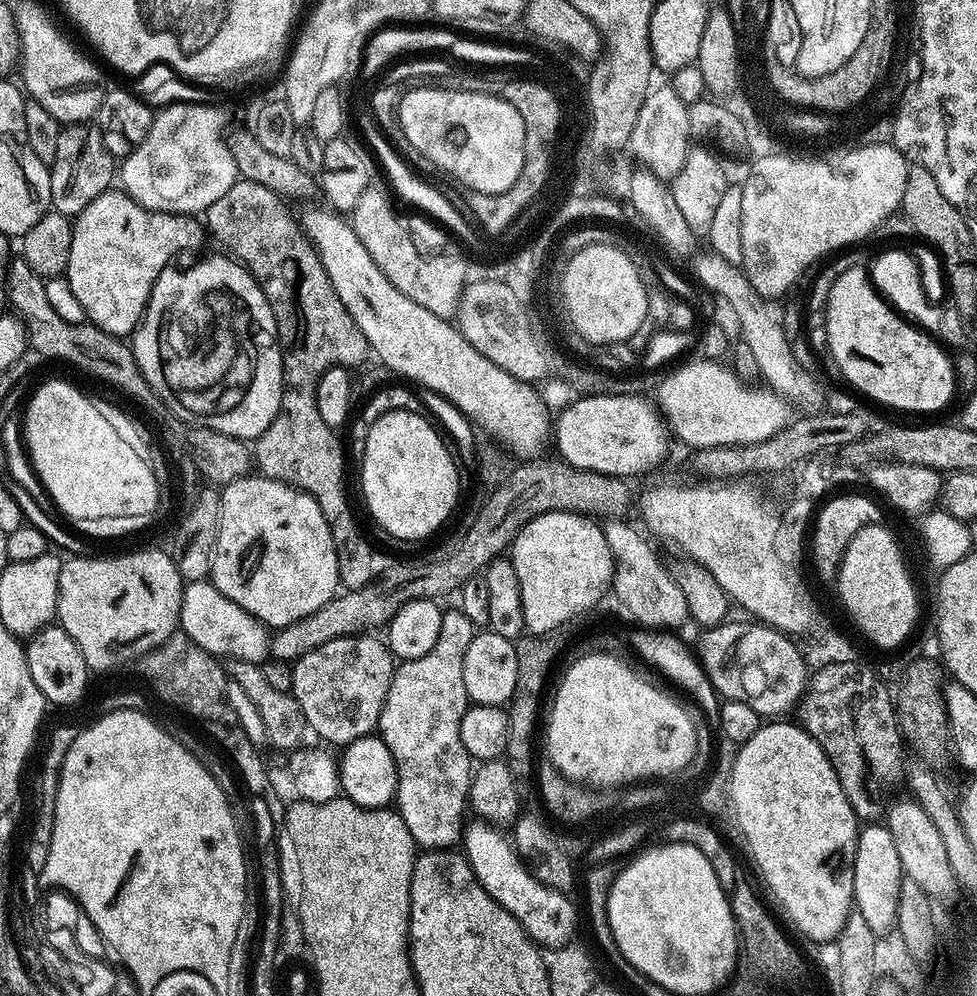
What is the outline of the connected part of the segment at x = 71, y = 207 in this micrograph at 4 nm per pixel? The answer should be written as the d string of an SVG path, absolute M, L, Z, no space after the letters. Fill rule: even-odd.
M95 123L65 124L58 134L58 151L54 153L54 162L50 166L50 198L52 208L63 216L75 218L80 215L94 198L113 187L118 176L118 164L106 150L102 134Z

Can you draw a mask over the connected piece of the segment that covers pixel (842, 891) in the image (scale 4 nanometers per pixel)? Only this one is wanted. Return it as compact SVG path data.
M784 722L765 723L758 730L758 734L754 734L754 738L750 738L745 744L739 745L734 770L732 771L732 781L728 787L730 805L732 804L733 810L736 811L736 824L740 827L740 832L744 835L749 850L752 851L752 860L756 863L761 878L768 883L768 888L776 895L777 902L788 911L788 916L796 923L797 930L808 940L829 940L829 942L832 942L843 930L848 913L854 908L852 887L854 886L854 858L856 857L858 819L847 800L846 794L843 792L842 782L838 782L834 767L827 760L826 750L804 728L797 726L795 723L792 723L793 725L780 723Z

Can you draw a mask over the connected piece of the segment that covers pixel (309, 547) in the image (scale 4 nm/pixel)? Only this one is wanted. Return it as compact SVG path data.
M247 474L238 477L236 481L230 481L219 489L220 524L216 528L216 553L212 556L210 582L222 594L226 594L226 598L230 598L230 602L238 602L238 606L242 606L242 610L250 613L255 620L260 621L269 629L275 630L290 626L290 622L298 622L302 618L314 614L314 610L326 606L326 602L330 602L333 596L337 595L338 589L341 587L338 576L338 554L335 553L335 542L334 538L331 537L330 526L327 525L318 502L310 494L293 488L289 484L284 484L280 480L274 480L271 475L254 475Z

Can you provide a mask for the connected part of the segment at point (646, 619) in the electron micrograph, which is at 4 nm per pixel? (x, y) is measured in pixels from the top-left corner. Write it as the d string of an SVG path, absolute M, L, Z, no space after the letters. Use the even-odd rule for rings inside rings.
M618 519L603 525L614 565L611 591L616 592L623 611L632 615L637 625L645 629L680 630L678 628L689 619L689 614L688 603L682 590L678 590L678 582L674 582L671 571L667 567L664 569L655 550L648 545L649 537L624 523L628 522Z

